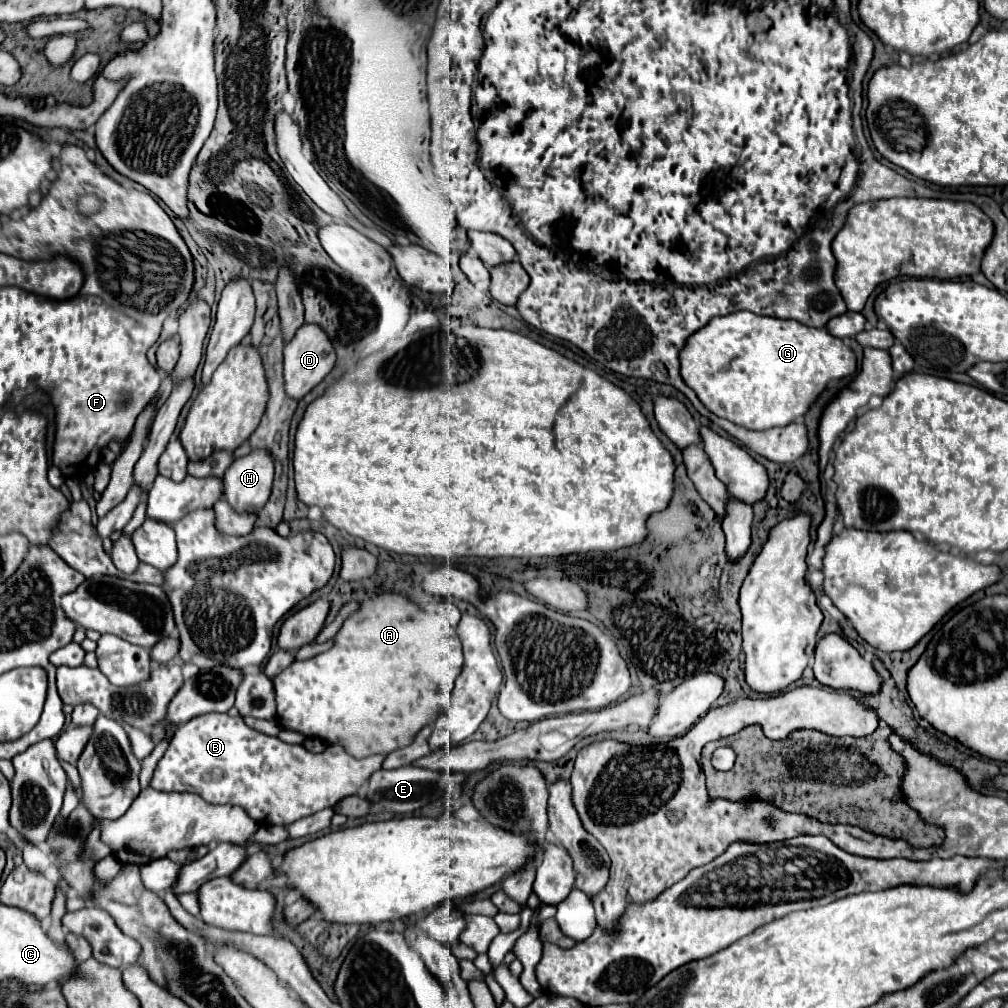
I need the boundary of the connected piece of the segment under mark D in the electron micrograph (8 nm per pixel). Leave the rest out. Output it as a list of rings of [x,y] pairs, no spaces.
[[[315,323],[301,325],[293,335],[293,339],[285,345],[285,391],[293,399],[305,397],[317,383],[321,383],[327,377],[333,365],[335,365],[335,349],[327,333]]]

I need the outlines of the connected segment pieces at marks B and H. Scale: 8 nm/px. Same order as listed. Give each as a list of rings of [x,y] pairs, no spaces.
[[[207,713],[183,723],[171,739],[165,755],[157,763],[151,787],[159,791],[187,791],[203,797],[211,805],[239,805],[259,825],[291,825],[293,821],[313,815],[325,807],[333,807],[347,795],[357,795],[367,783],[369,775],[381,769],[385,755],[371,755],[355,759],[339,745],[327,747],[323,753],[311,753],[303,745],[289,745],[277,737],[259,733],[243,723],[241,717],[227,713]]]
[[[253,449],[225,471],[225,499],[237,511],[259,511],[269,499],[273,475],[273,455],[267,449]]]

